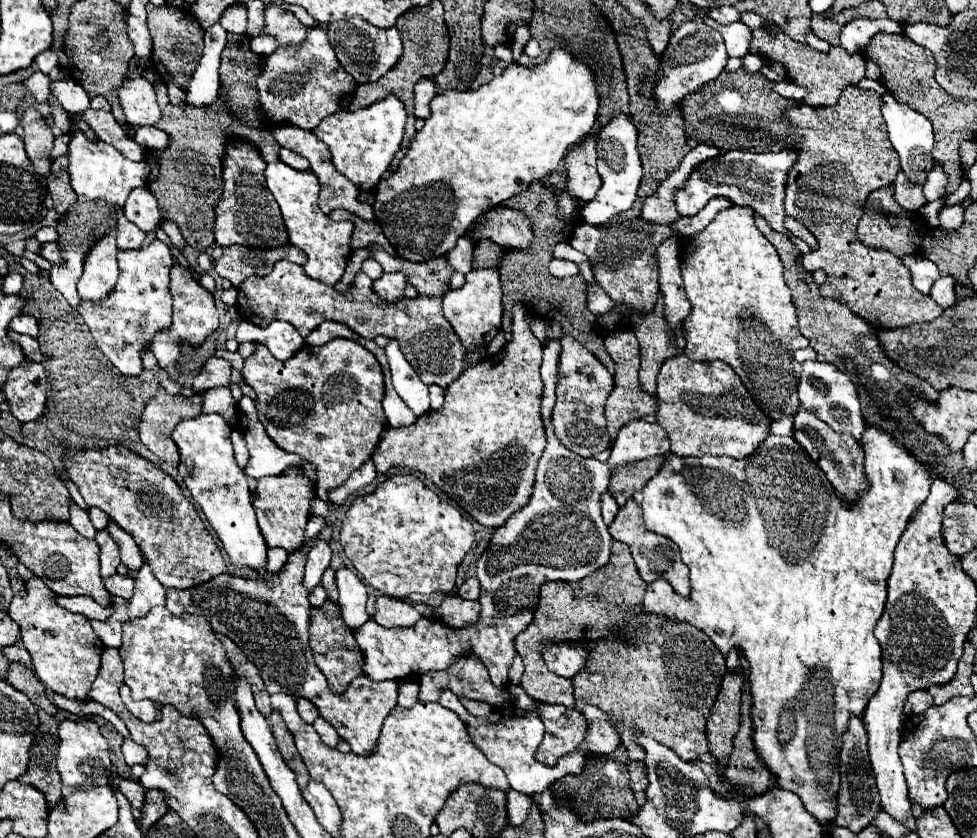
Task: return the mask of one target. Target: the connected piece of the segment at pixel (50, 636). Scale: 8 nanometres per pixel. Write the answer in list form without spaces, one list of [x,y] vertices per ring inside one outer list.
[[[33,577],[25,585],[27,593],[13,597],[9,615],[21,629],[21,641],[33,657],[35,675],[49,691],[75,701],[83,701],[99,673],[103,643],[91,629],[89,619],[61,609],[55,603],[57,595],[39,577]]]

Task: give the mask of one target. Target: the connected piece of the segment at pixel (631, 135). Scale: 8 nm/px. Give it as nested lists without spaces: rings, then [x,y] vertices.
[[[617,115],[597,135],[597,171],[601,175],[601,189],[595,199],[583,205],[583,221],[589,225],[603,225],[617,213],[627,211],[637,199],[637,191],[643,175],[639,151],[637,151],[637,127],[629,115]]]

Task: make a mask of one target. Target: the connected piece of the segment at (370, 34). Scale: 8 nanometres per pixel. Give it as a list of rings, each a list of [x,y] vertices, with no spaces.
[[[361,17],[347,19],[347,65],[343,65],[343,69],[353,75],[357,85],[375,83],[375,79],[381,79],[381,75],[391,71],[391,67],[399,61],[401,53],[401,35],[395,27],[379,29]]]

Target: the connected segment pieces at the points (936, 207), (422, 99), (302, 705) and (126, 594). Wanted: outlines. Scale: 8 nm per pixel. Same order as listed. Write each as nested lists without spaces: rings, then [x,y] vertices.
[[[939,199],[939,201],[933,201],[933,203],[929,203],[927,207],[923,207],[923,215],[927,217],[927,221],[929,221],[933,227],[939,225],[937,213],[943,209],[943,205],[945,205],[945,199]]]
[[[419,79],[415,85],[415,117],[427,119],[429,117],[429,103],[437,95],[437,87],[431,79]]]
[[[297,699],[297,711],[299,711],[299,715],[301,715],[301,719],[303,719],[305,723],[313,723],[313,721],[319,717],[317,707],[315,707],[313,703],[305,701],[305,699]]]
[[[111,575],[111,579],[105,579],[105,587],[111,595],[131,599],[131,575]]]

